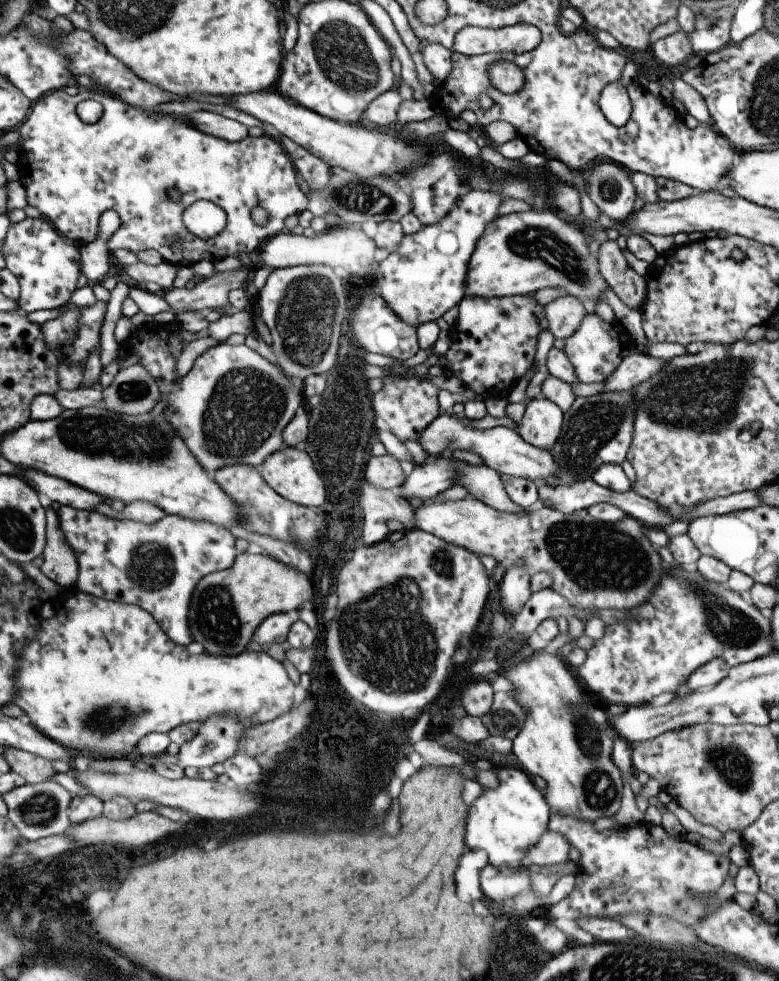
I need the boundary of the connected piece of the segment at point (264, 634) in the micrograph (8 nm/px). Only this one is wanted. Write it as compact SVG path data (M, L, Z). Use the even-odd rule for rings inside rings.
M294 611L271 614L260 623L251 640L260 646L274 643L281 645L287 640L292 624L298 620L299 616Z

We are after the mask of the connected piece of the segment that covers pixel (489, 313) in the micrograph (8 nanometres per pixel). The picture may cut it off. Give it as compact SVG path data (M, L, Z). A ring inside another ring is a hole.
M534 294L498 298L465 296L458 303L459 316L451 328L450 348L440 362L446 377L456 377L478 398L507 398L512 386L533 366L538 336L548 330L546 310L534 300Z

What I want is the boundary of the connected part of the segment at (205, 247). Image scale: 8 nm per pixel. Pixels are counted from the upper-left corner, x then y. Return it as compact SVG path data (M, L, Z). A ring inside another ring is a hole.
M77 84L77 87L79 91L75 96L68 95L64 89L56 89L31 105L26 120L18 126L21 146L14 165L18 172L17 179L26 190L27 204L38 209L41 216L48 219L65 239L75 244L94 242L99 237L98 218L104 211L114 210L120 216L121 225L112 238L106 240L110 251L122 248L137 253L154 248L164 261L172 264L181 265L183 260L190 265L200 260L214 263L224 258L238 258L242 252L259 251L267 240L286 231L285 220L288 216L300 215L308 208L306 194L296 183L293 162L282 145L268 134L230 142L200 132L186 119L134 108L94 84L89 87ZM88 99L102 104L103 113L98 122L82 122L76 114L78 104ZM170 190L178 190L178 202L170 200ZM199 200L212 201L227 214L224 230L212 238L196 237L184 226L184 210ZM256 206L262 206L268 212L266 226L252 220L252 210ZM174 240L180 242L182 250L174 252Z

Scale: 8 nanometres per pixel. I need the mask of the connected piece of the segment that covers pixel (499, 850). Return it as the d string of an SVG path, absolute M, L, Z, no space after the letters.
M495 768L494 771L498 776L498 786L494 790L484 787L484 792L468 807L465 846L470 850L484 850L494 868L520 870L525 867L528 850L536 846L546 832L550 808L534 785L533 778L522 768Z

